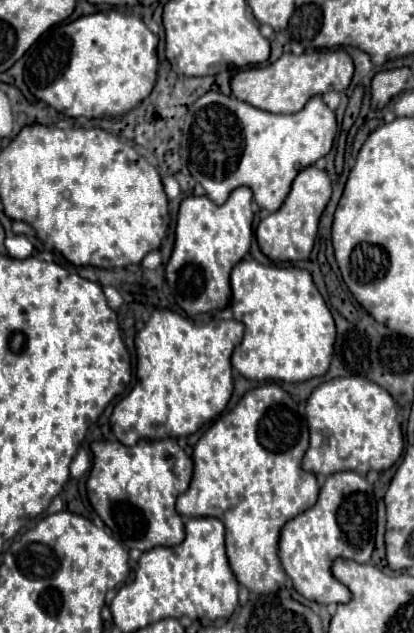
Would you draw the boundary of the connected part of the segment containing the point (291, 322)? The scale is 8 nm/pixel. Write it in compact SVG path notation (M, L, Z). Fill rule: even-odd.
M244 259L232 269L230 285L234 319L244 323L244 339L232 355L238 373L252 381L302 383L328 371L336 325L308 271L264 267L254 259Z

